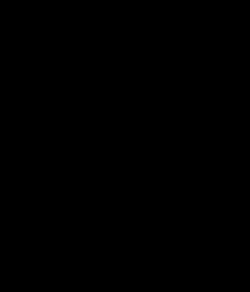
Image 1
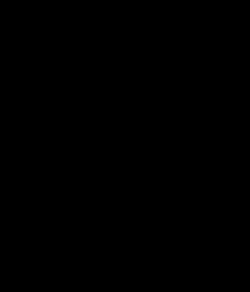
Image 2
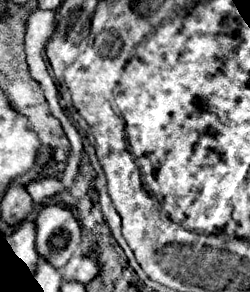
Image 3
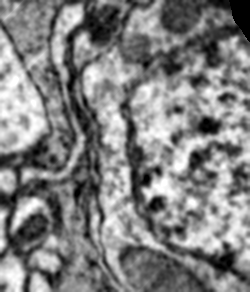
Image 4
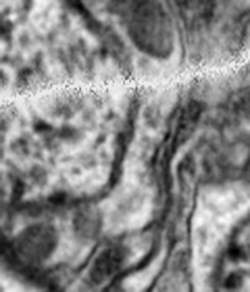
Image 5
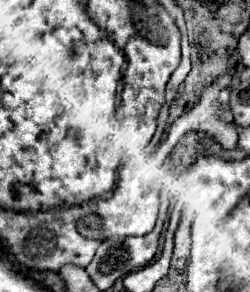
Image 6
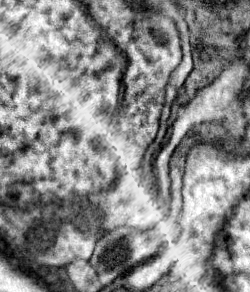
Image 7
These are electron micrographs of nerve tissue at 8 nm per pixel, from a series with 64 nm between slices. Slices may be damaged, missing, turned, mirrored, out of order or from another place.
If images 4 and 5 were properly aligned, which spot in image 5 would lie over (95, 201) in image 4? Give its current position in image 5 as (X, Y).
(181, 102)

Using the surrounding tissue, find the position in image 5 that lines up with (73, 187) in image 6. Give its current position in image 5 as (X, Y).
(71, 182)

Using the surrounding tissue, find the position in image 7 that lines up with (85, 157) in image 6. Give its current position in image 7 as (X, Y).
(83, 157)

